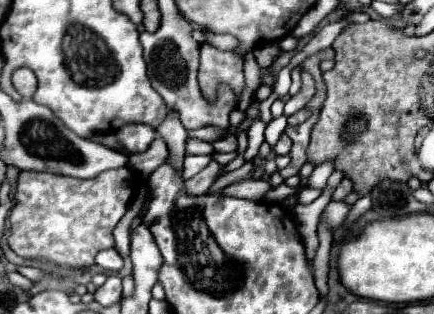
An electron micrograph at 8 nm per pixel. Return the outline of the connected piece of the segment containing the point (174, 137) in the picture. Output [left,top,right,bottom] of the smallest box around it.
[156,112,186,173]

